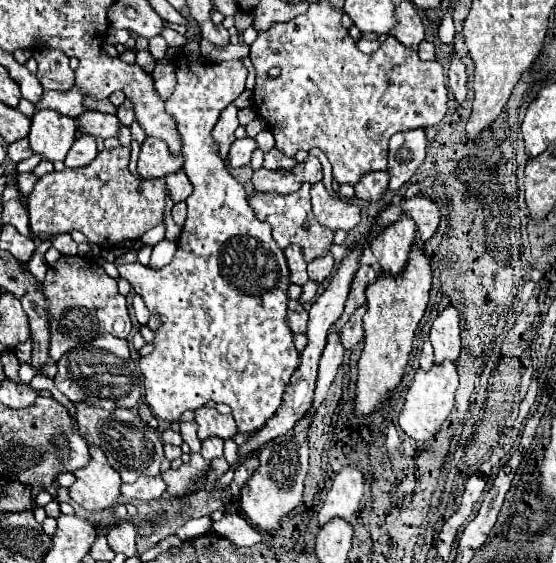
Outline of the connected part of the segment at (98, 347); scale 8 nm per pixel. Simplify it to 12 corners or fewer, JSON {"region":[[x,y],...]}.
{"region":[[101,336],[57,362],[71,402],[141,404],[129,342]]}

